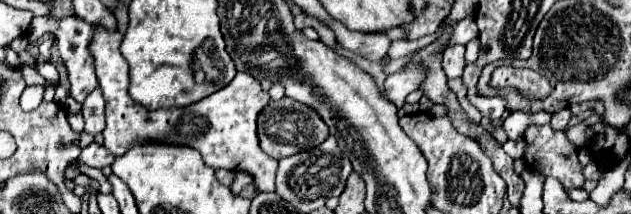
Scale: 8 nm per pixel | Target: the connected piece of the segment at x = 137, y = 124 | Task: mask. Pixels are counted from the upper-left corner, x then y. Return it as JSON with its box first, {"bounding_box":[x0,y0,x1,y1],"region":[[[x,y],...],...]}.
{"bounding_box":[92,27,276,191],"region":[[[104,27],[96,31],[96,37],[92,41],[92,55],[96,59],[96,77],[106,99],[106,129],[102,131],[102,135],[104,145],[110,149],[110,153],[120,157],[136,141],[162,141],[172,145],[188,145],[200,151],[206,165],[214,169],[224,167],[232,171],[246,171],[254,177],[260,191],[274,191],[276,159],[262,153],[256,135],[256,119],[270,103],[270,95],[262,91],[260,83],[252,75],[238,71],[232,83],[188,107],[150,111],[144,105],[132,101],[128,93],[130,73],[128,63],[120,53],[120,43],[122,35],[118,31],[110,33]]]}

